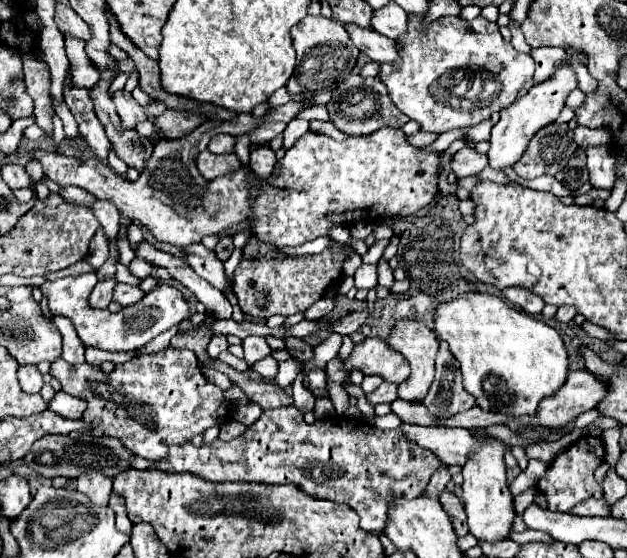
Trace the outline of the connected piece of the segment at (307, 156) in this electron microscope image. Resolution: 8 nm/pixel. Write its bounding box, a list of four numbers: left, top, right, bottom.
[30,101,440,249]

